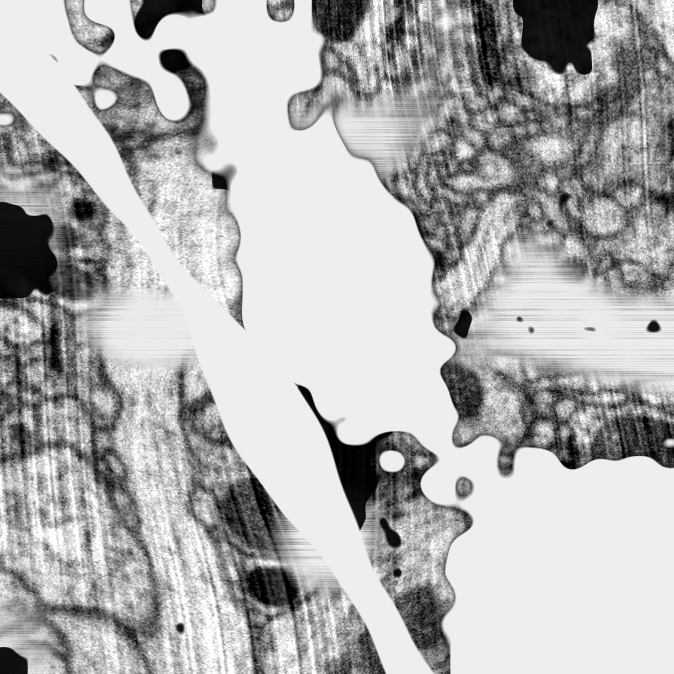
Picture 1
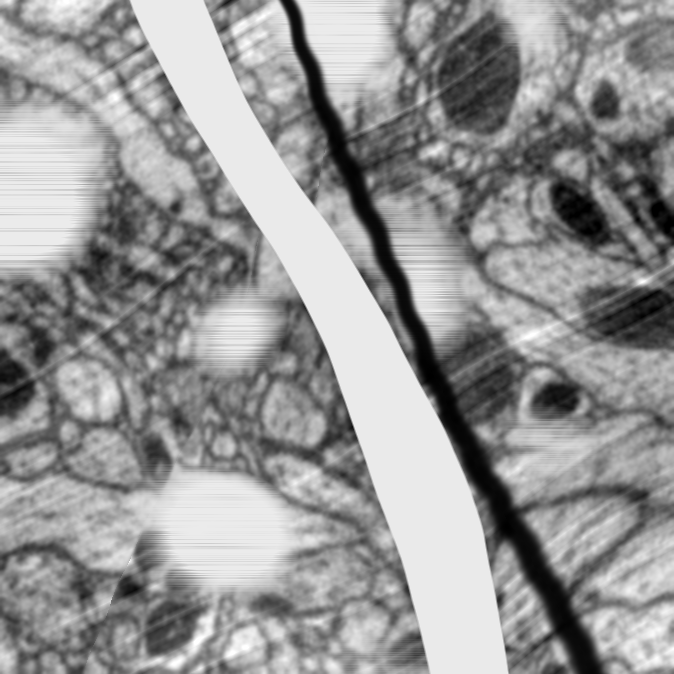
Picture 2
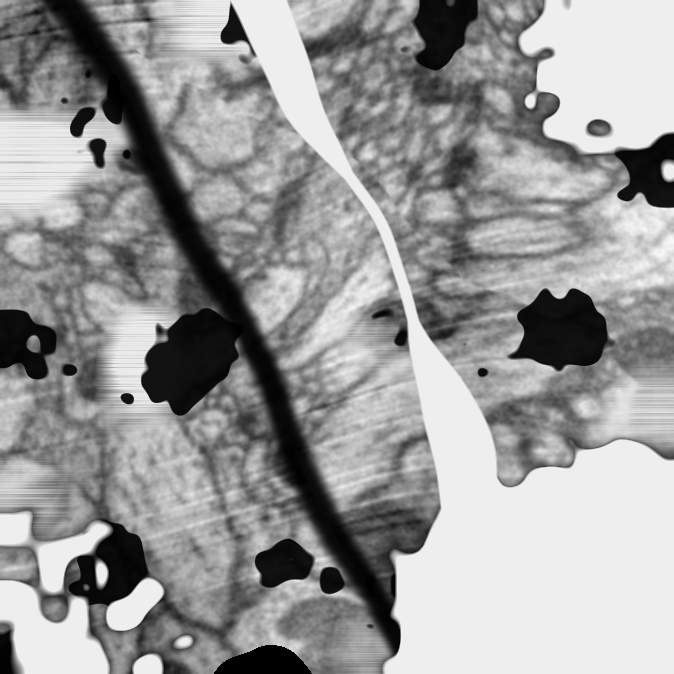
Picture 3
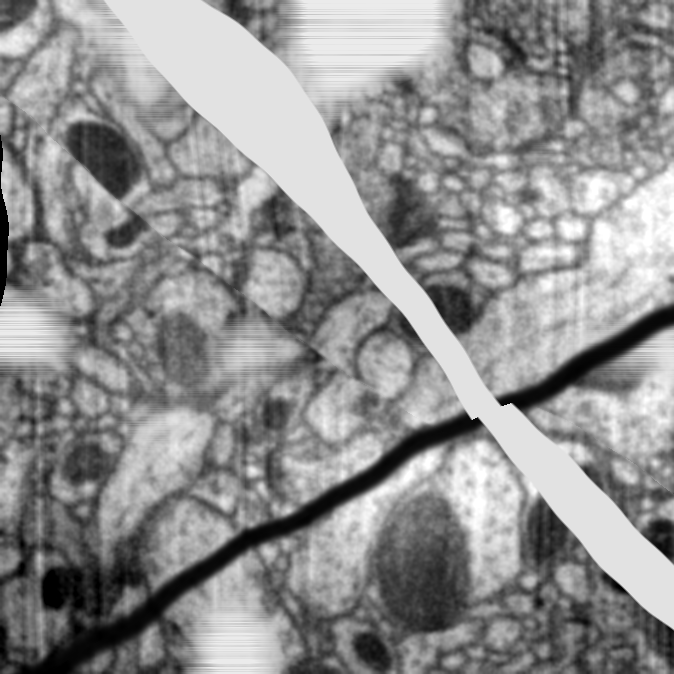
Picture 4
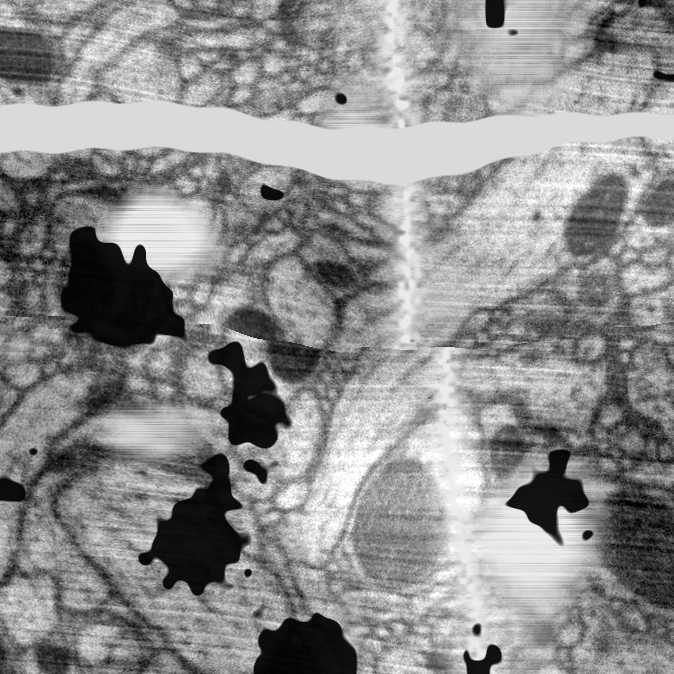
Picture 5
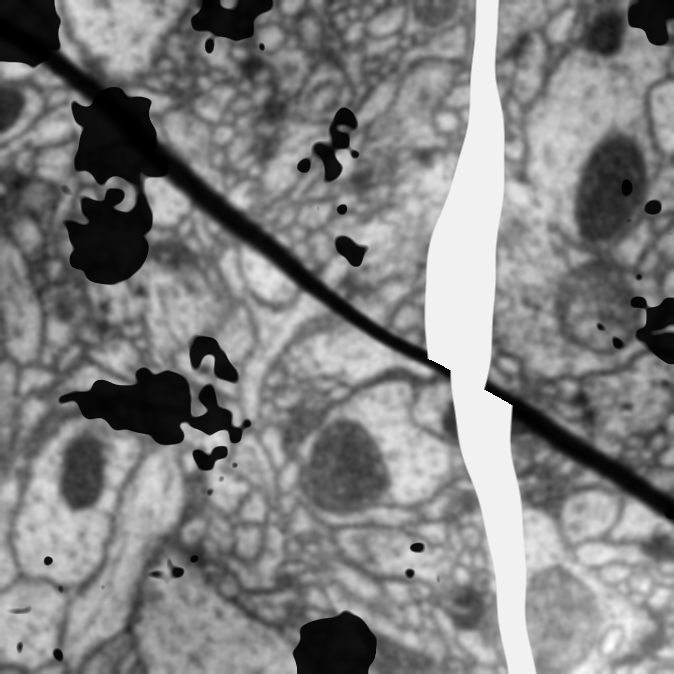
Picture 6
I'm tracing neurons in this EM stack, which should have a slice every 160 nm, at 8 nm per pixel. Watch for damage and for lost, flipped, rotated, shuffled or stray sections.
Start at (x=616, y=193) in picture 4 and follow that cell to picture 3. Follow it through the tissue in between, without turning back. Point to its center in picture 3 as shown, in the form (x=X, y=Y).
(x=538, y=174)

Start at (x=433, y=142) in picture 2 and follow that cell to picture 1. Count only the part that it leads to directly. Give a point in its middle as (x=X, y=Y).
(x=543, y=435)

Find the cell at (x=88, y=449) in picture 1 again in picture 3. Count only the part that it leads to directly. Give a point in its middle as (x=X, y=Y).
(x=112, y=312)

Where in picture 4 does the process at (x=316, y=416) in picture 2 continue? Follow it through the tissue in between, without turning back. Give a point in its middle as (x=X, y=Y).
(x=274, y=287)

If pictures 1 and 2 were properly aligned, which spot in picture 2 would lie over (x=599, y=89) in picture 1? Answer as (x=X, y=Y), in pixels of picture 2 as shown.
(x=108, y=108)

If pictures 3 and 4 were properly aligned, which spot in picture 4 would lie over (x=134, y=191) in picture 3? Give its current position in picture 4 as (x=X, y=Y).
(x=132, y=269)

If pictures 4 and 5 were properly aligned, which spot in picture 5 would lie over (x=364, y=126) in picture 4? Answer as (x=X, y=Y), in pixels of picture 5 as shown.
(x=265, y=95)

